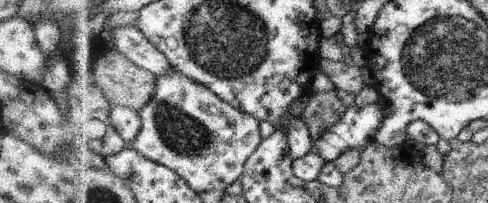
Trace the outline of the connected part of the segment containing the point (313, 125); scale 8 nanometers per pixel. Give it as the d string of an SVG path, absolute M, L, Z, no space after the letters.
M336 88L326 92L316 92L312 95L311 102L303 116L312 132L312 143L315 146L312 150L314 153L319 153L316 142L326 134L326 130L330 126L334 126L342 118L346 109L347 107L338 97Z

